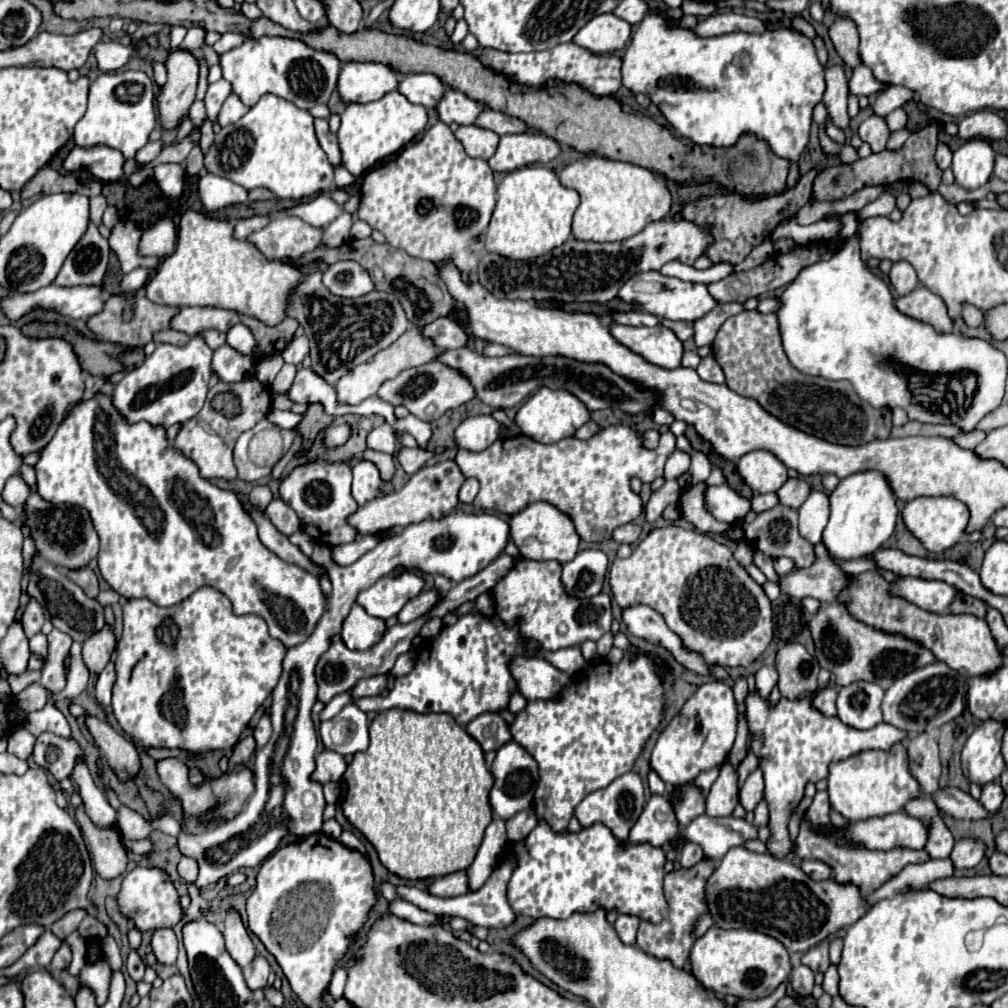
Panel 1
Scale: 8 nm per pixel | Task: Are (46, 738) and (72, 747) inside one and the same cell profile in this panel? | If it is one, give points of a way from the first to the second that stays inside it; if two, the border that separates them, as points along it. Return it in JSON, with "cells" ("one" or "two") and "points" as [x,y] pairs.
{"cells":"one","points":[[61,742]]}

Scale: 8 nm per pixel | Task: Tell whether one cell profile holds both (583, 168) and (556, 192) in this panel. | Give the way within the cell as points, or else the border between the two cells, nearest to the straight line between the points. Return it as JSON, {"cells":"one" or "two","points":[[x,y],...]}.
{"cells":"two","points":[[557,172],[561,184],[576,190],[580,196],[579,207],[575,210],[572,219],[572,235]]}

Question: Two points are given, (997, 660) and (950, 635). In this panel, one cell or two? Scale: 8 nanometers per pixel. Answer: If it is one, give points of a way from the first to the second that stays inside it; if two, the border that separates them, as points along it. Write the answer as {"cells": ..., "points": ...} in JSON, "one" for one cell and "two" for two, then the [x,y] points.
{"cells":"one","points":[[976,644]]}

